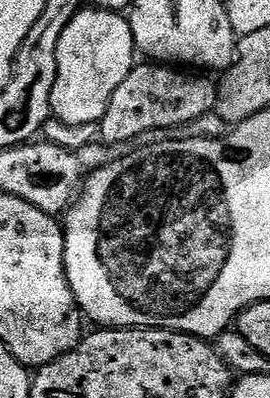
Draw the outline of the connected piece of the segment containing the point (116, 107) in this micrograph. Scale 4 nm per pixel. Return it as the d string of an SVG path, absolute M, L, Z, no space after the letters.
M165 63L135 64L128 79L116 87L108 103L108 111L102 116L101 140L110 145L122 145L141 133L150 133L153 129L174 129L204 116L208 111L210 113L217 103L219 86L206 77L209 76L183 71Z

